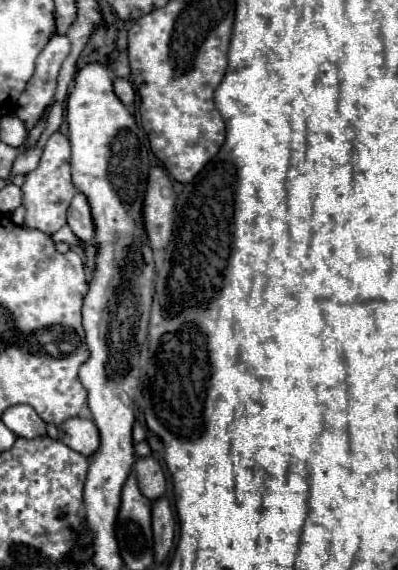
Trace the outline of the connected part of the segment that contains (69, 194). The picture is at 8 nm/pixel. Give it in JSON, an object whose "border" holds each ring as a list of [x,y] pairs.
{"border":[[[53,133],[43,149],[39,167],[31,173],[25,175],[25,183],[21,187],[23,193],[23,207],[25,207],[25,227],[29,229],[39,229],[43,233],[55,233],[65,225],[65,213],[75,197],[77,189],[71,183],[71,173],[69,173],[69,139],[61,133]]]}

